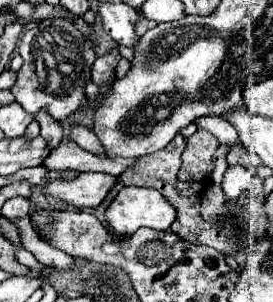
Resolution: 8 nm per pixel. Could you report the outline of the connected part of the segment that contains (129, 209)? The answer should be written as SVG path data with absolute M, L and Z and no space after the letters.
M122 187L104 215L118 235L132 235L142 227L166 231L176 219L174 207L156 189L140 187Z

